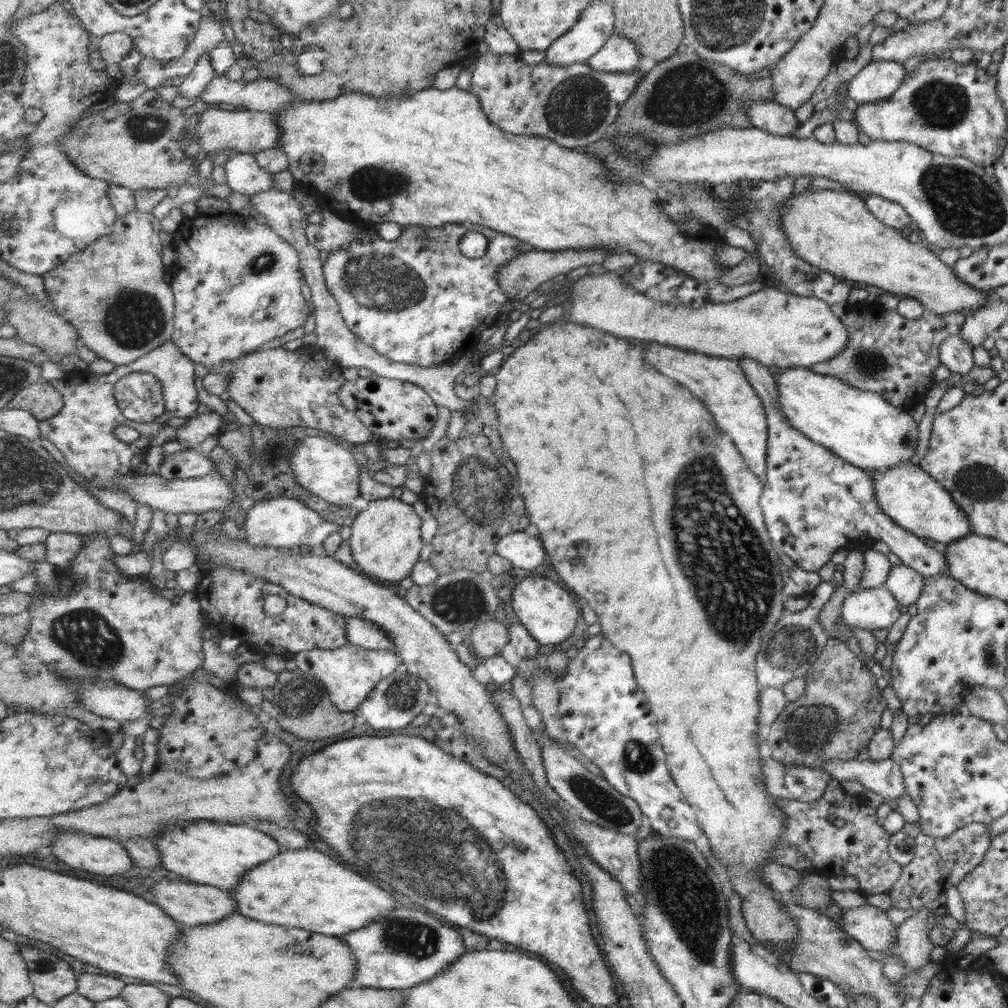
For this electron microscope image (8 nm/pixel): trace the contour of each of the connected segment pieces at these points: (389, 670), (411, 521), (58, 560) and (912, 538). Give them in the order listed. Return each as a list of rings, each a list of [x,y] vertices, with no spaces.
[[[347,643],[338,649],[313,649],[297,653],[297,664],[303,672],[312,674],[327,686],[330,699],[343,712],[353,712],[375,690],[375,687],[399,668],[395,652],[387,649],[371,650]]]
[[[397,495],[371,501],[349,521],[352,527],[349,542],[358,569],[381,581],[399,582],[410,576],[425,550],[425,542],[421,538],[421,518],[411,504],[401,502]]]
[[[51,533],[44,542],[47,545],[46,561],[56,568],[67,568],[83,550],[83,537],[80,534]]]
[[[752,358],[737,359],[747,382],[757,392],[766,413],[766,474],[759,507],[773,549],[787,555],[804,571],[816,572],[836,549],[857,549],[865,540],[881,541],[901,562],[923,578],[945,575],[947,563],[940,547],[929,548],[919,537],[893,523],[877,507],[869,471],[845,462],[830,450],[792,428],[776,402],[774,376]]]

